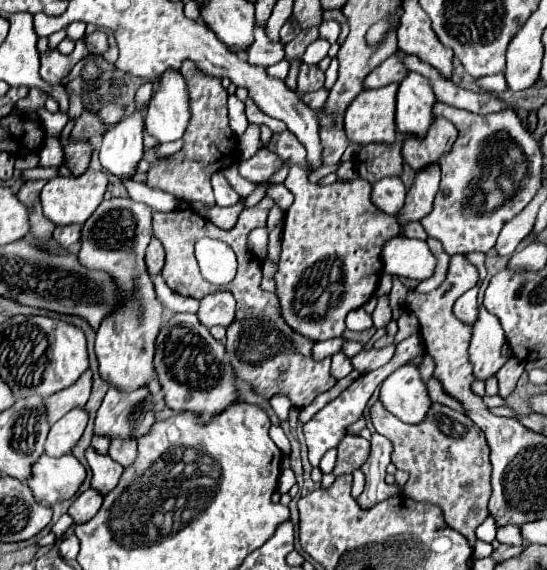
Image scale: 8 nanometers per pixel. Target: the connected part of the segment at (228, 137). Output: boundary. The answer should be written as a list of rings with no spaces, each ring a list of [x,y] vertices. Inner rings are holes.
[[[188,60],[182,64],[182,70],[180,70],[180,74],[186,80],[188,94],[190,94],[190,122],[184,134],[184,148],[176,152],[174,156],[170,156],[168,160],[166,158],[158,160],[152,166],[152,170],[148,172],[146,184],[152,188],[170,192],[180,200],[188,200],[188,202],[198,200],[204,206],[212,208],[214,192],[210,186],[210,174],[218,172],[220,168],[234,162],[234,158],[238,158],[238,150],[236,150],[238,138],[234,136],[234,132],[228,126],[228,108],[226,108],[228,94],[222,88],[220,80],[206,76],[194,68],[196,66]]]

